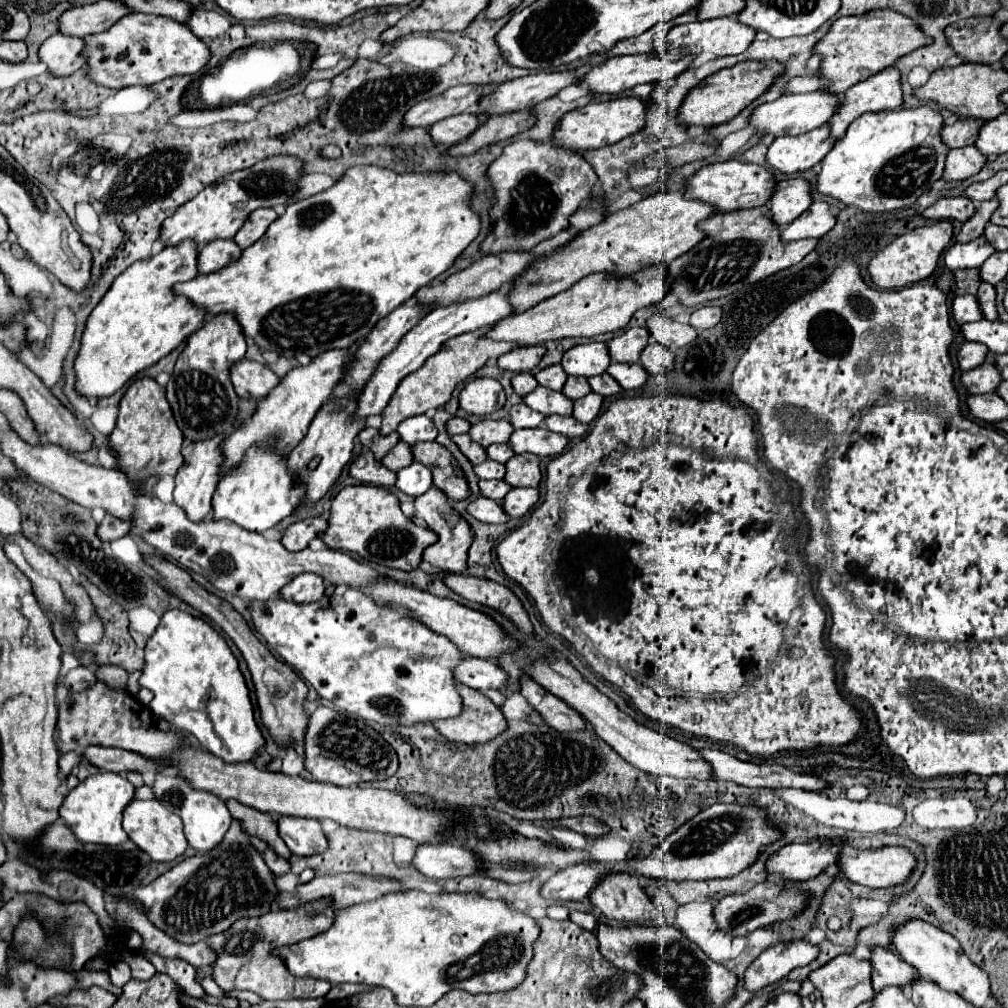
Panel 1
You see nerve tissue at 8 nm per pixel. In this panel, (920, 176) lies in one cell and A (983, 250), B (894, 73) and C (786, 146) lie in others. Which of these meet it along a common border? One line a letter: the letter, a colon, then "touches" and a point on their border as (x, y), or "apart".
A: apart
B: touches (863, 115)
C: touches (828, 152)

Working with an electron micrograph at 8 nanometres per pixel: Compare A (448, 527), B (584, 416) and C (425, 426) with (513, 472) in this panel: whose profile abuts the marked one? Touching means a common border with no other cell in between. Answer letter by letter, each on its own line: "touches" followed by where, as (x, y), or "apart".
A: apart
B: apart
C: apart

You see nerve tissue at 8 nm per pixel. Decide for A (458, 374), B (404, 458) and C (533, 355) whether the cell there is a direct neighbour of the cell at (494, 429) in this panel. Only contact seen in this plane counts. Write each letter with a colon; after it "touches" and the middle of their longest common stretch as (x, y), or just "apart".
A: apart
B: apart
C: apart

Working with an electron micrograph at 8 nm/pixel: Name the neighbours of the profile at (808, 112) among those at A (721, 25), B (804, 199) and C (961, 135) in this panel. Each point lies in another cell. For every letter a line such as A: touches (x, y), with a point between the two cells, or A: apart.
A: apart
B: apart
C: apart

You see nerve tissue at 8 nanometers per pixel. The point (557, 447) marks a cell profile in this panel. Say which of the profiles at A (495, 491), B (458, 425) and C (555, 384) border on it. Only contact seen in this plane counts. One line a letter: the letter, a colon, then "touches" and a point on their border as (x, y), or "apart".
A: apart
B: apart
C: apart

